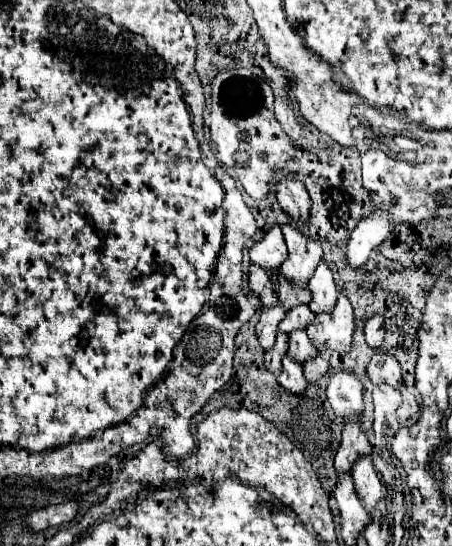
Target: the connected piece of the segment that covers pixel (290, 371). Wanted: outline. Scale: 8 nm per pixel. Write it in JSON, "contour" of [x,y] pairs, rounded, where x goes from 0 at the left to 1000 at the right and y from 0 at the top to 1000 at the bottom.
{"contour":[[[639,654],[626,658],[626,683],[613,690],[613,698],[631,716],[639,716],[648,723],[670,723],[679,712],[679,698],[670,690],[670,672],[653,668]]]}

